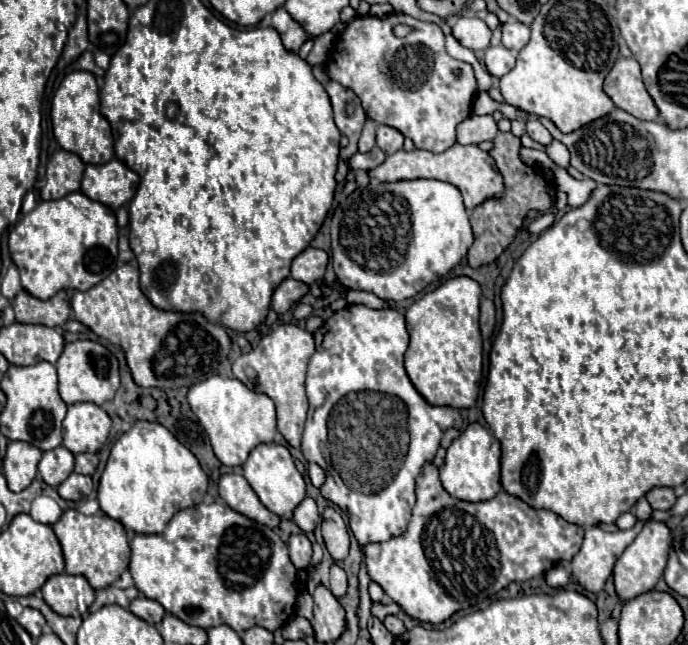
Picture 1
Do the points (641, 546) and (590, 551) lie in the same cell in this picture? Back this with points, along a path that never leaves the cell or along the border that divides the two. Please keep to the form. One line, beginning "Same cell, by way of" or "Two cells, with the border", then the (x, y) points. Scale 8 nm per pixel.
Two cells, with the border (612, 577), (612, 571), (617, 558), (621, 556), (625, 548), (641, 533), (647, 520)

